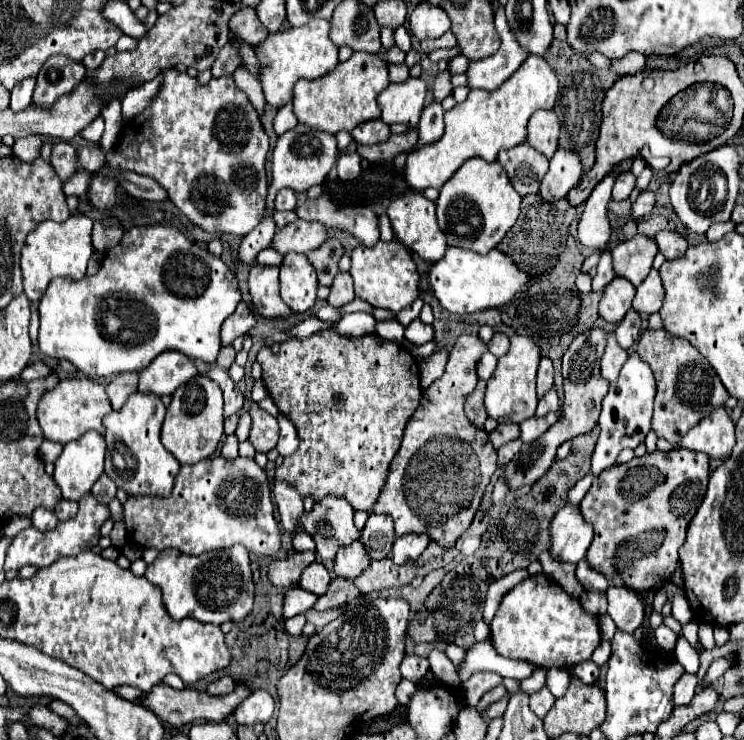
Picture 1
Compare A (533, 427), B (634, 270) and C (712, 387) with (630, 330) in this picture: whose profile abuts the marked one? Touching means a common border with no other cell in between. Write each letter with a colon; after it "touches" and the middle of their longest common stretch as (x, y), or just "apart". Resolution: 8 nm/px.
A: apart
B: apart
C: touches (638, 338)

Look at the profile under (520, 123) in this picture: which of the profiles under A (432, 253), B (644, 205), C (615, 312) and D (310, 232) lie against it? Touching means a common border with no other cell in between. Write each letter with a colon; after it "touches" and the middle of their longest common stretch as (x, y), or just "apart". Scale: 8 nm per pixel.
A: touches (415, 191)
B: apart
C: apart
D: apart

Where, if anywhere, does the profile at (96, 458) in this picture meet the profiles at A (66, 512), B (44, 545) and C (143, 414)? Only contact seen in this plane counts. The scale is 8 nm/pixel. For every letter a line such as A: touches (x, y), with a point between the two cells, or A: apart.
A: touches (70, 500)
B: touches (84, 496)
C: touches (105, 453)

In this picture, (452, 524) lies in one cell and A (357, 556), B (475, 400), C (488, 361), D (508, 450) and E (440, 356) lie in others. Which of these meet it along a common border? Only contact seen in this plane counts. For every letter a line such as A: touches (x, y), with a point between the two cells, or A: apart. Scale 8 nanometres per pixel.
A: apart
B: touches (466, 414)
C: touches (476, 364)
D: touches (497, 457)
E: touches (441, 373)

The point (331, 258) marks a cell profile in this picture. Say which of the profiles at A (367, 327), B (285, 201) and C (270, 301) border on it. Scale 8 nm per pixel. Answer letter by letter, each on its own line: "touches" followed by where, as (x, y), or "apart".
A: apart
B: apart
C: apart

